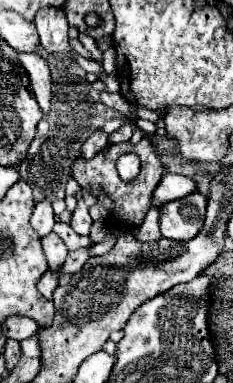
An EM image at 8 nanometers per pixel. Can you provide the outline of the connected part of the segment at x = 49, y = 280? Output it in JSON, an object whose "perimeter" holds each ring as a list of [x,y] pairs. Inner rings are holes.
{"perimeter":[[[46,272],[42,278],[40,278],[40,282],[38,282],[38,290],[40,292],[44,292],[44,296],[48,298],[48,300],[52,300],[52,292],[54,292],[54,288],[58,286],[58,276],[54,274],[54,272]]]}

